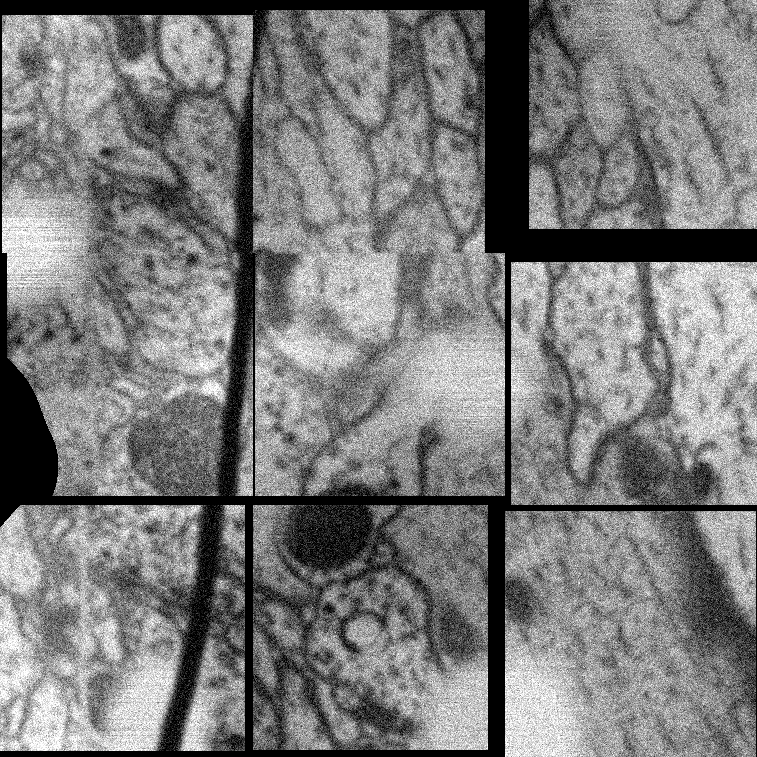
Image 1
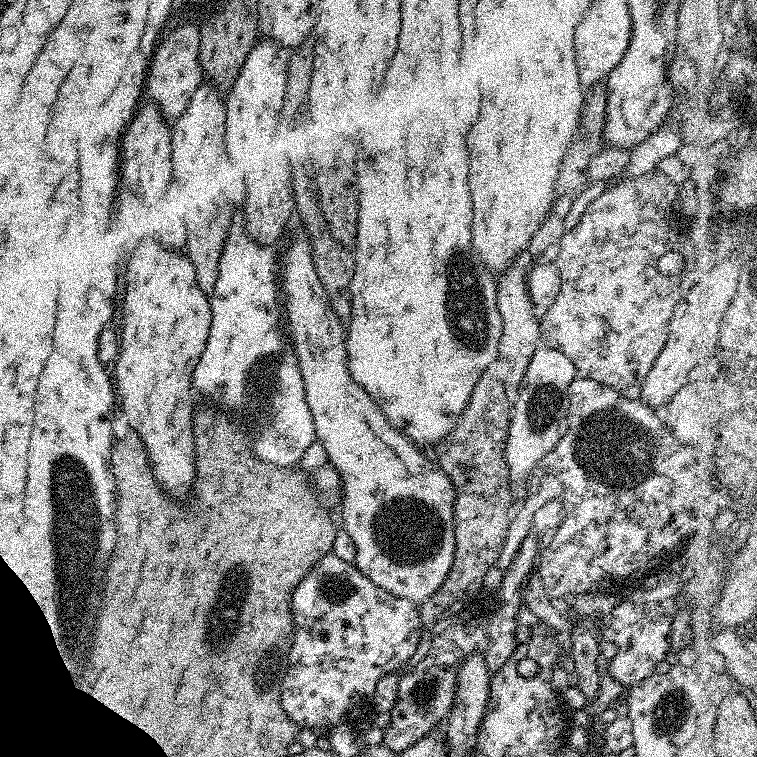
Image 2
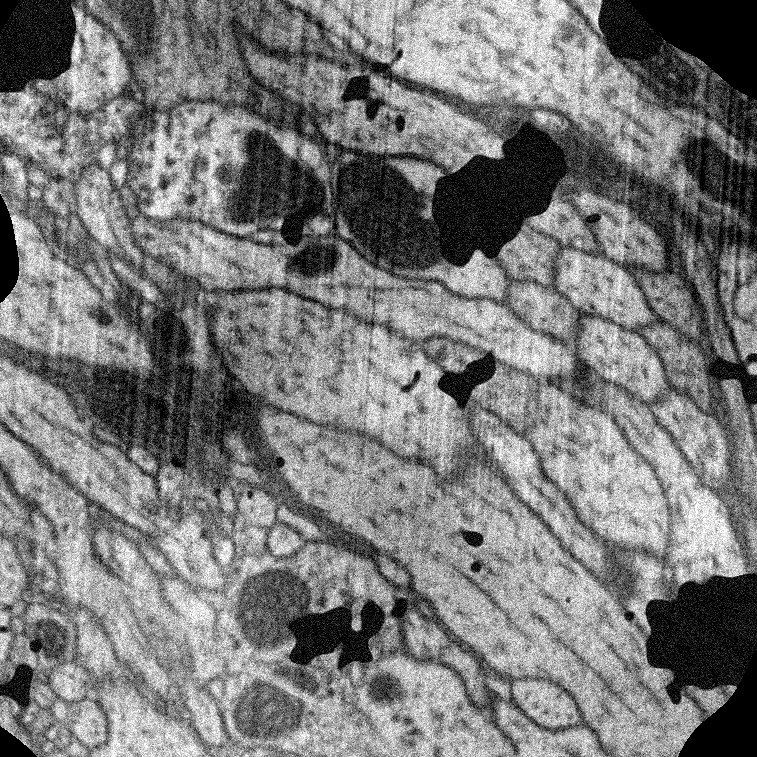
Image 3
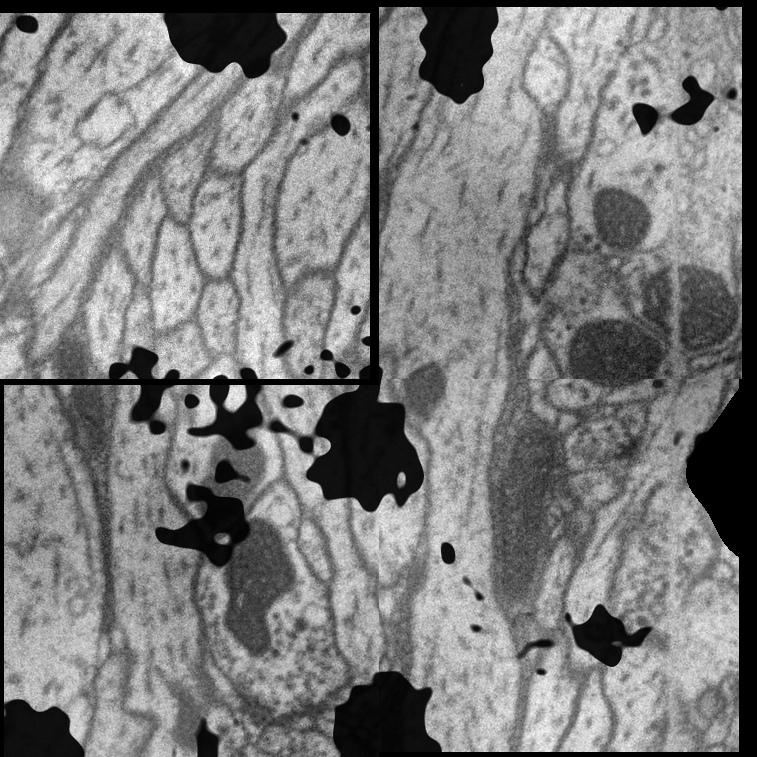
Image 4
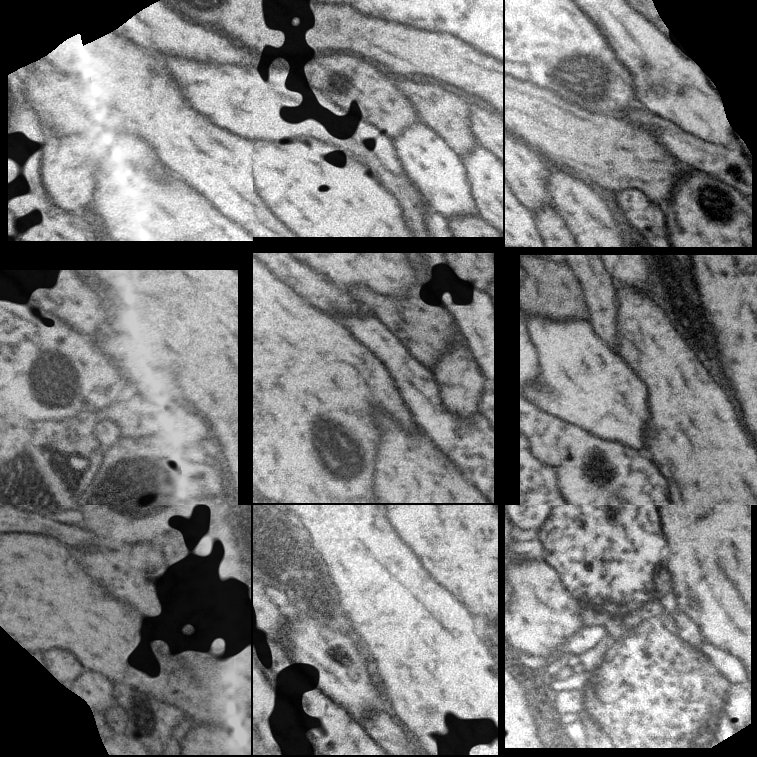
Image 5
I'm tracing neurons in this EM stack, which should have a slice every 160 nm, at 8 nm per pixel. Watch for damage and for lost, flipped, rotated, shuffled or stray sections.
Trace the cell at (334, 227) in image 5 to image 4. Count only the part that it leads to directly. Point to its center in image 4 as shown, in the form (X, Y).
(324, 189)

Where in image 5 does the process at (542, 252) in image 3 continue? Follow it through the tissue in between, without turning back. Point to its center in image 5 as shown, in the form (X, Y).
(549, 288)

